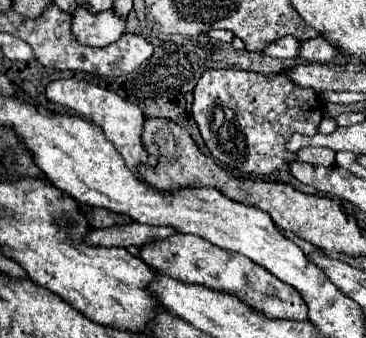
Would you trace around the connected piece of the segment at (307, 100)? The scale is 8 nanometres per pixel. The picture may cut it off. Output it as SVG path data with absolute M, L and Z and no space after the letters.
M206 70L194 88L194 104L192 104L192 116L198 124L198 130L212 158L220 164L226 164L234 172L242 172L246 176L268 176L294 160L320 164L320 166L334 166L336 152L332 152L330 148L302 148L296 154L292 154L284 146L286 138L296 132L314 136L322 120L322 110L324 110L324 104L314 90L296 86L284 74L264 76L264 74L244 72L244 70Z

